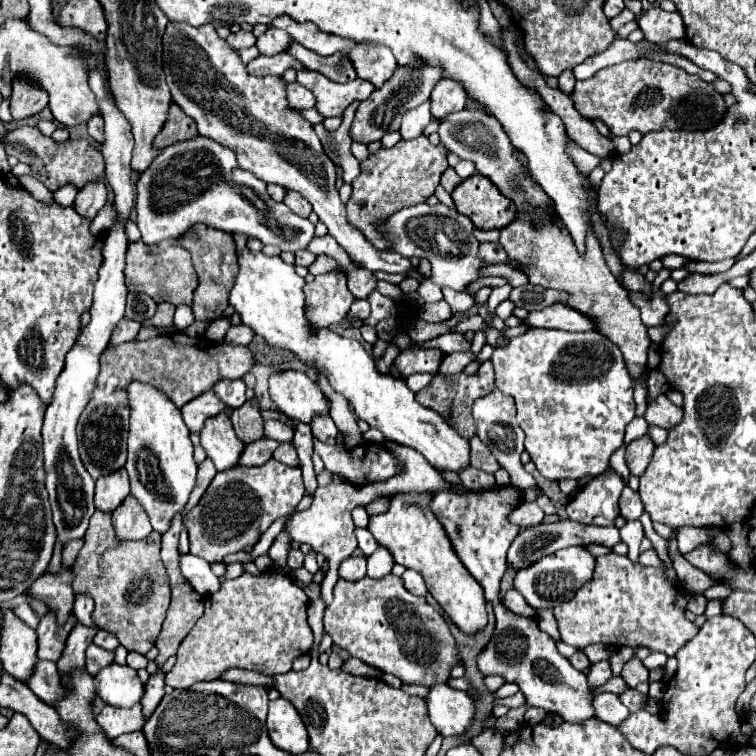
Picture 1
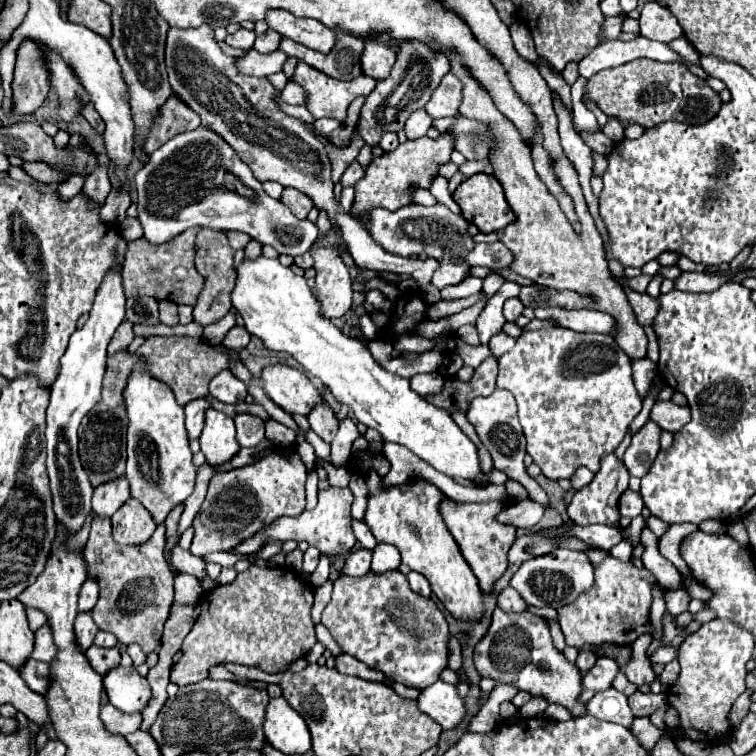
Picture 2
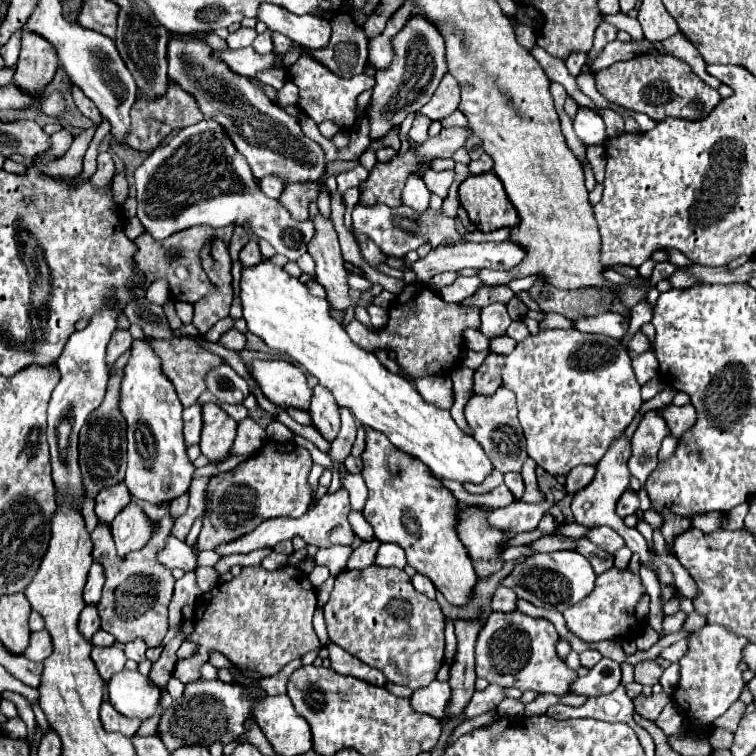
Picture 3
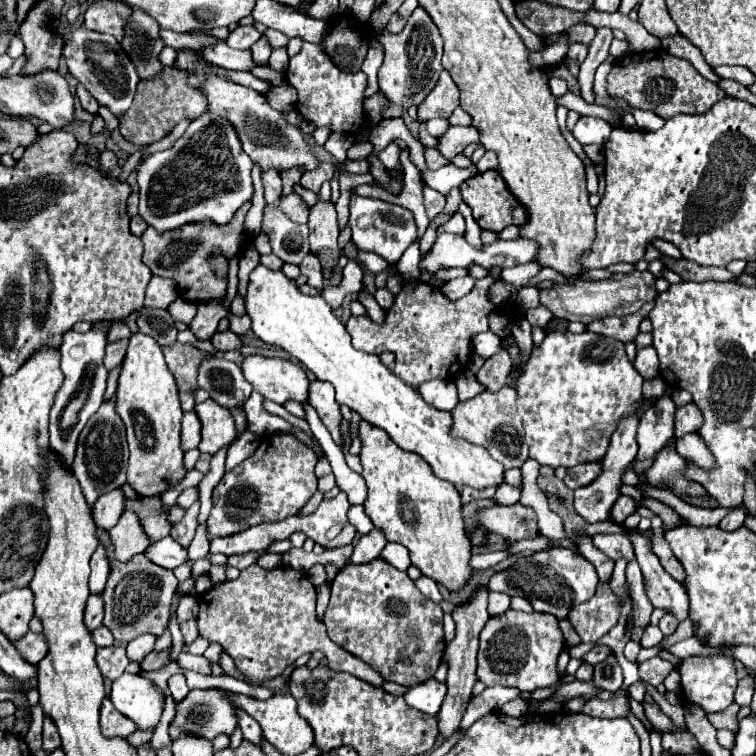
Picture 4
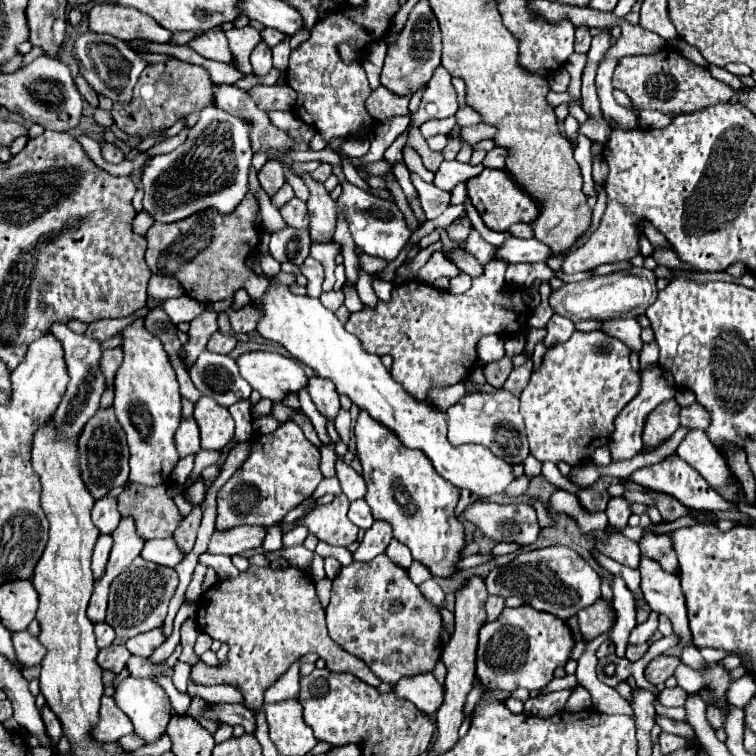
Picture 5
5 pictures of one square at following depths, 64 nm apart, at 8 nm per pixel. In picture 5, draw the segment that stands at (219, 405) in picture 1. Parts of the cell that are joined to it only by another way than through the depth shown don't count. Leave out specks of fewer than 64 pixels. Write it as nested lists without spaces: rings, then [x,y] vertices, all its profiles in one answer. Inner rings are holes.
[[[194,418],[182,420],[176,432],[176,448],[182,458],[188,454],[196,454],[200,450],[200,432],[198,432],[198,424]]]

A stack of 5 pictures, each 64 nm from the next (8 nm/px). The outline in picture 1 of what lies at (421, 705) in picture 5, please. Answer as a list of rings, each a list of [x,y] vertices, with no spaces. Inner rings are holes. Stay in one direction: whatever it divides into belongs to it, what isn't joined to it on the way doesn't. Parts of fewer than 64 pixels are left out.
[[[436,684],[426,696],[426,704],[430,720],[442,736],[460,736],[472,726],[476,706],[462,690]]]

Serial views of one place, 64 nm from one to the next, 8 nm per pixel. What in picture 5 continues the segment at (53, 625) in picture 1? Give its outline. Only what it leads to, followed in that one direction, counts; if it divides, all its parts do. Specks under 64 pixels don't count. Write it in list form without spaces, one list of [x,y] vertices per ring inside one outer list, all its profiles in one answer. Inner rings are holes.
[[[16,632],[12,634],[12,642],[14,642],[14,650],[16,650],[16,658],[20,660],[20,664],[28,666],[38,666],[40,660],[44,658],[44,646],[38,642],[36,636],[32,636],[30,632]]]

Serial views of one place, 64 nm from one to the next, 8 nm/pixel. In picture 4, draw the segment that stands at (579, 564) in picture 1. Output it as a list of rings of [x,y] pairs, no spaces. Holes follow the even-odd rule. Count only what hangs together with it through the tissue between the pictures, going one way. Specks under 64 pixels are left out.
[[[550,548],[544,552],[536,552],[526,558],[518,558],[508,570],[498,572],[490,578],[488,588],[496,592],[508,592],[510,596],[526,598],[536,612],[546,612],[556,618],[566,618],[572,606],[582,604],[594,596],[598,584],[598,574],[594,566],[570,548]]]

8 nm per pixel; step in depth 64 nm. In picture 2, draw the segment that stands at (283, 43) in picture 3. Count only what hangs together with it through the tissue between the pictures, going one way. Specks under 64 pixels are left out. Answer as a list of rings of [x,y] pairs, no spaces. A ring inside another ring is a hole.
[[[338,32],[340,44],[332,48],[332,52],[312,52],[304,48],[302,44],[296,44],[294,40],[282,38],[280,50],[284,50],[288,56],[294,56],[300,62],[310,64],[312,68],[324,72],[326,76],[332,76],[336,80],[354,80],[360,76],[360,52],[364,48],[364,40],[356,40],[354,36],[344,36],[344,32]]]

